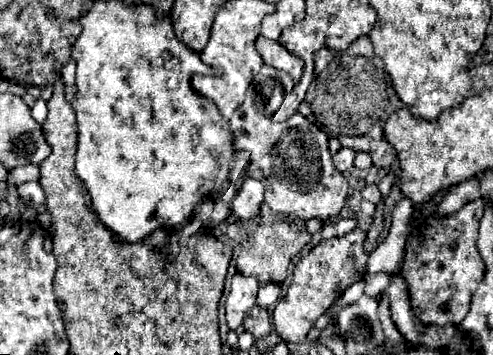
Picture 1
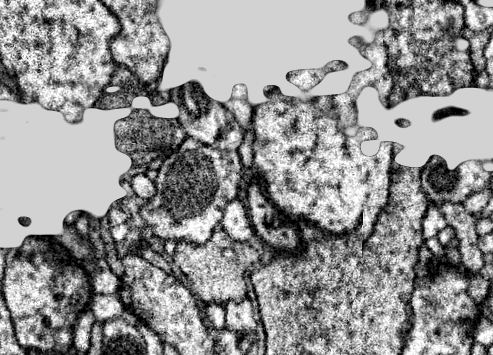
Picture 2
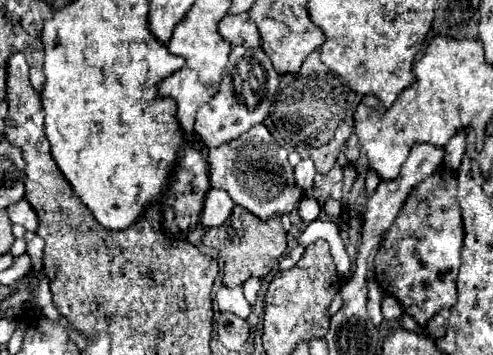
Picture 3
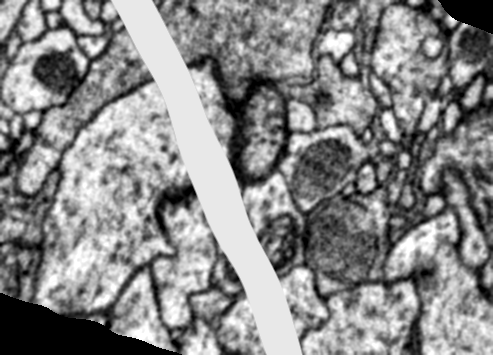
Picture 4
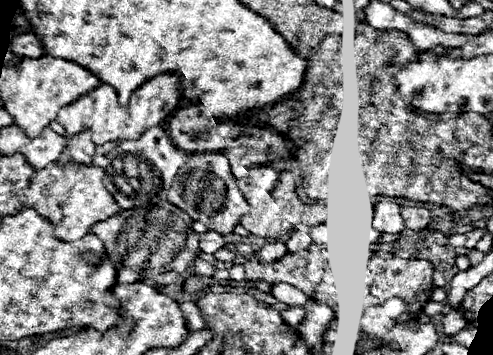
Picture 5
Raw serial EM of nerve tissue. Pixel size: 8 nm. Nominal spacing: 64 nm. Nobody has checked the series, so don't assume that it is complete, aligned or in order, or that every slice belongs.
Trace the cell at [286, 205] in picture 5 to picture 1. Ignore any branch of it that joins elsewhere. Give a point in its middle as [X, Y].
[267, 245]

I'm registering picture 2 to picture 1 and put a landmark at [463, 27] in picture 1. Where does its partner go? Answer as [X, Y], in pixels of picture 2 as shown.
[22, 53]

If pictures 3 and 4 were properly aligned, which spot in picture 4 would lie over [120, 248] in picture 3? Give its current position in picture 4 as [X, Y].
[220, 43]

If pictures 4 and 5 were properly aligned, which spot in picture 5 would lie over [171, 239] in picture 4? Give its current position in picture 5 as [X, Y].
[131, 98]

